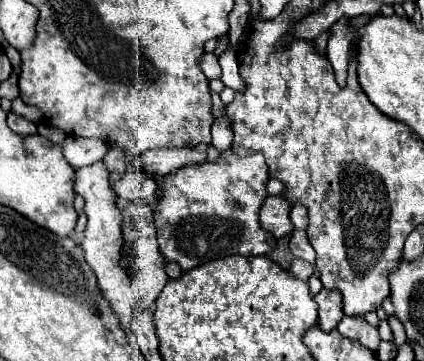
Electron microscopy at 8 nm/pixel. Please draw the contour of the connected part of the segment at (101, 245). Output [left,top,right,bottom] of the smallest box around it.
[75,161,133,333]

